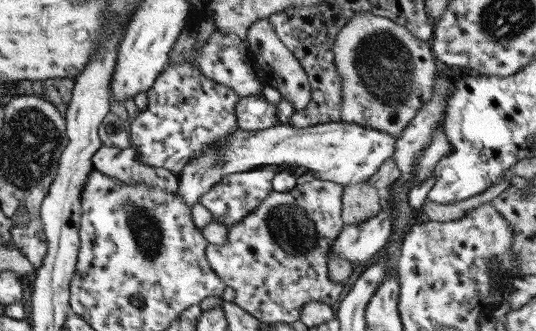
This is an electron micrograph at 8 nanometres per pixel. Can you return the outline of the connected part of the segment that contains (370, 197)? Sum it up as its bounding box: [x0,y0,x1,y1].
[341,181,380,226]

